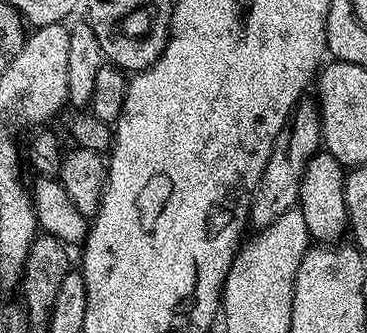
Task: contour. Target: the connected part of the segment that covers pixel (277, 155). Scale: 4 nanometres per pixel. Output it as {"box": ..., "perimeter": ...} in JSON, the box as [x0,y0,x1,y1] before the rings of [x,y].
{"box":[249,97,323,229],"perimeter":[[[304,97],[299,100],[295,110],[291,112],[291,118],[287,120],[287,126],[277,137],[275,148],[269,153],[269,161],[261,173],[261,181],[251,198],[249,223],[252,228],[262,229],[277,217],[281,217],[281,213],[296,210],[305,165],[309,165],[309,161],[321,150],[322,142],[323,126],[319,116],[319,104],[314,98]]]}

